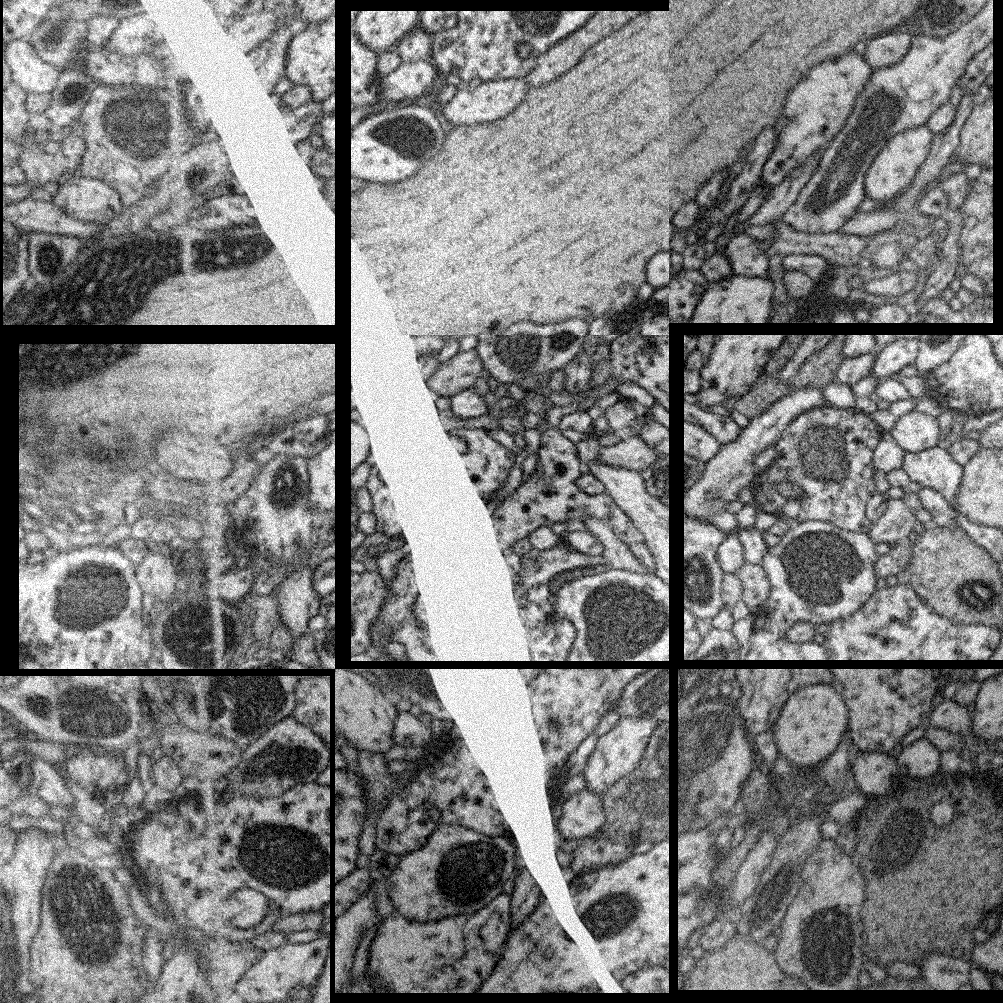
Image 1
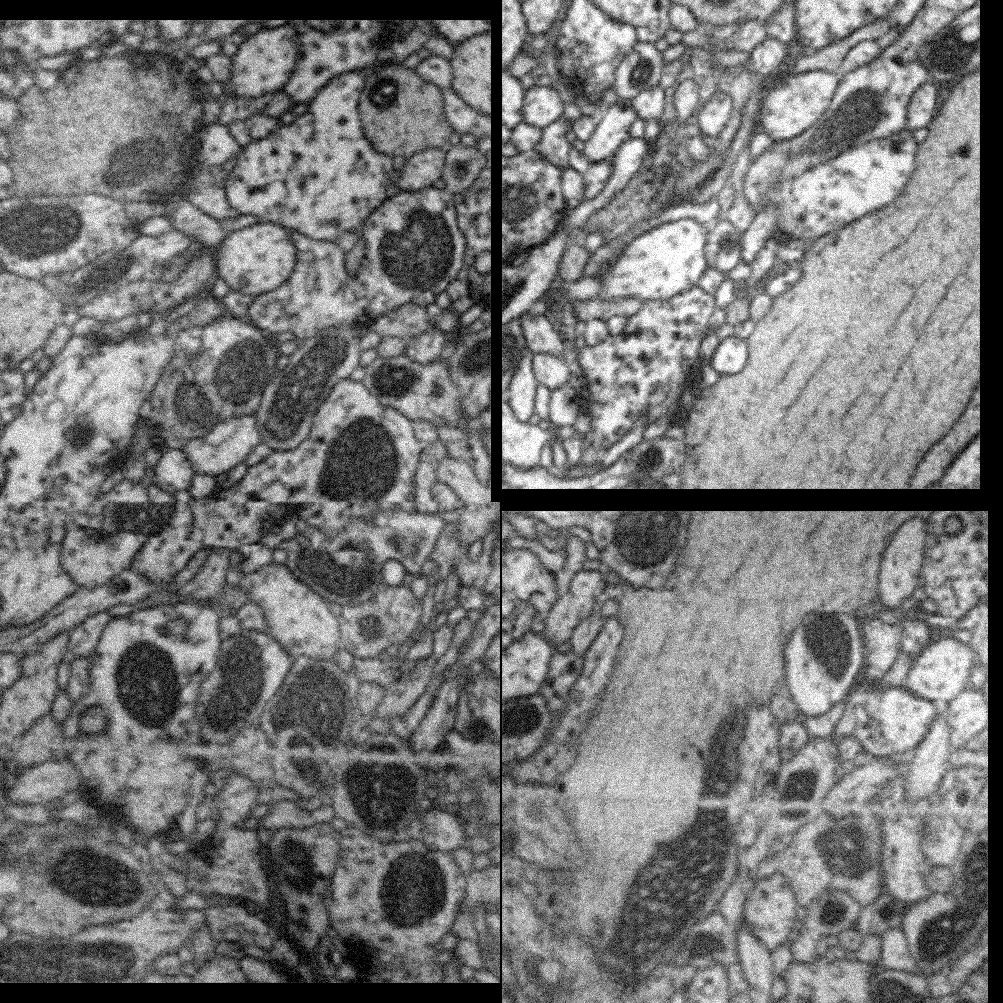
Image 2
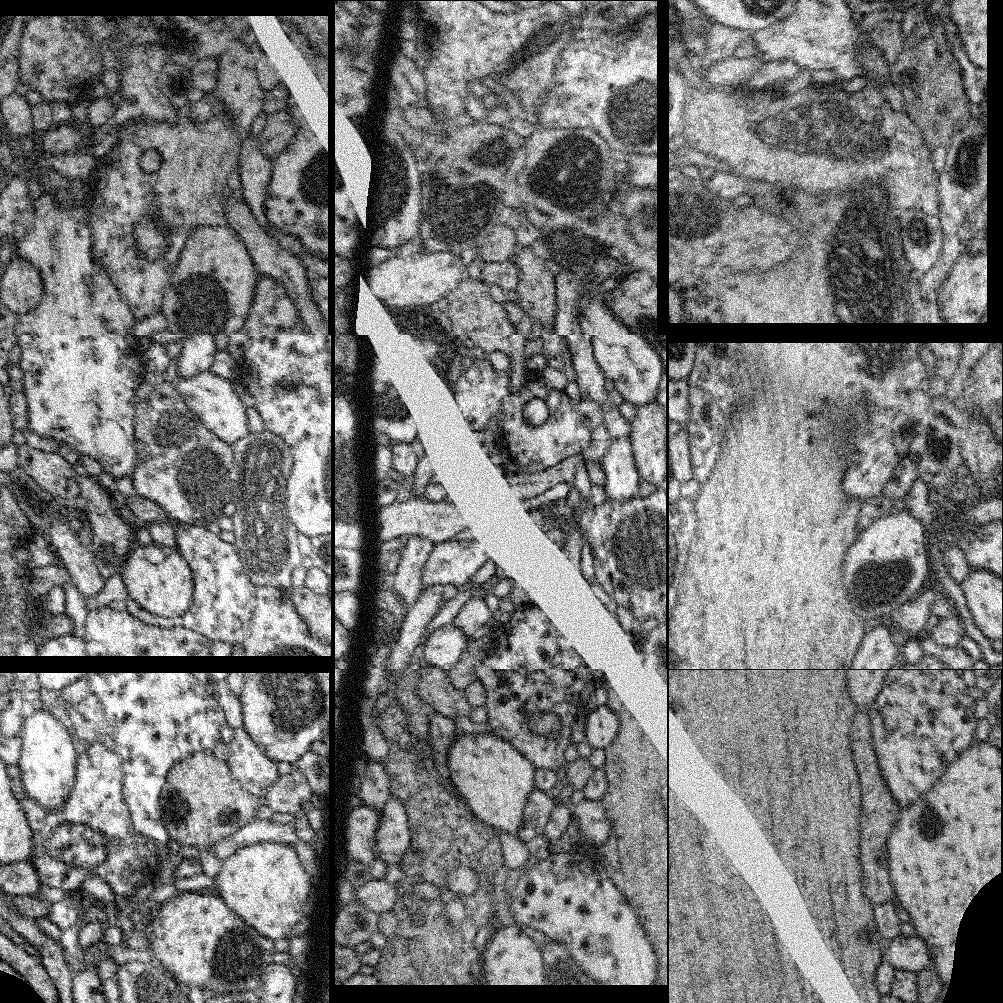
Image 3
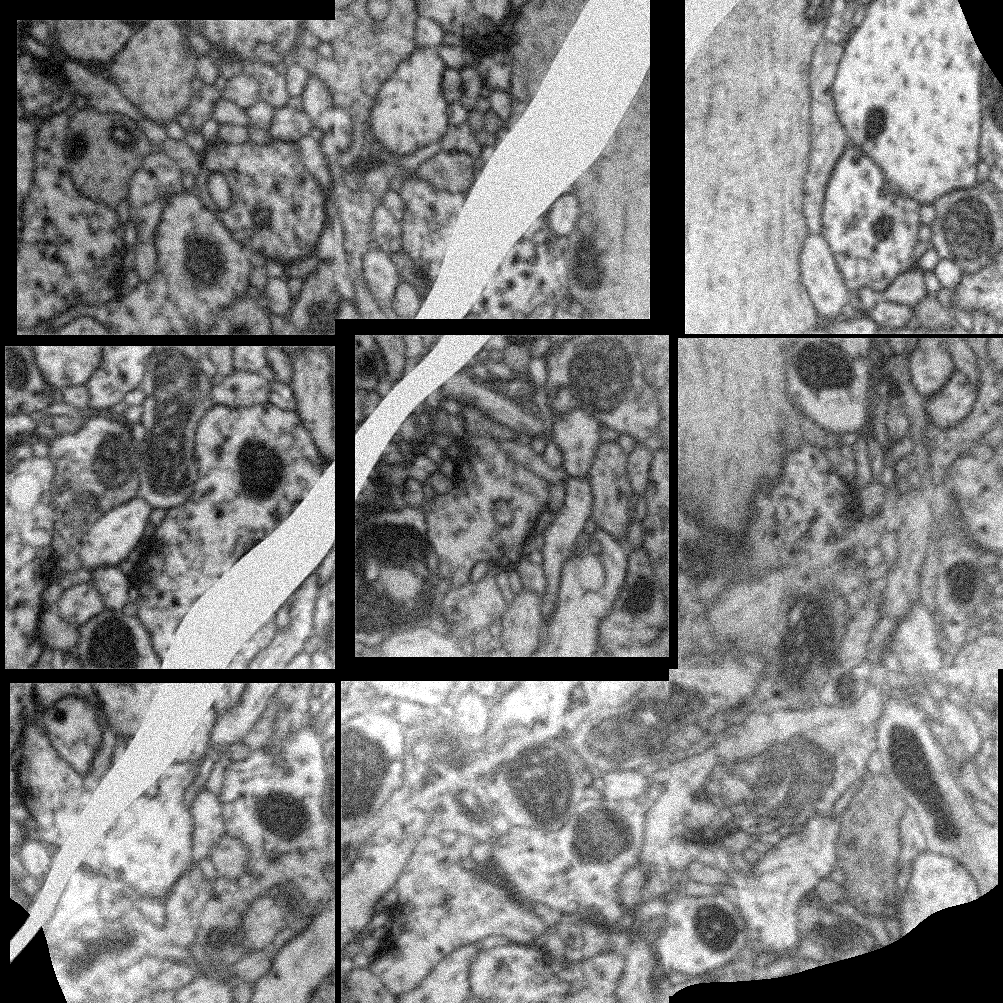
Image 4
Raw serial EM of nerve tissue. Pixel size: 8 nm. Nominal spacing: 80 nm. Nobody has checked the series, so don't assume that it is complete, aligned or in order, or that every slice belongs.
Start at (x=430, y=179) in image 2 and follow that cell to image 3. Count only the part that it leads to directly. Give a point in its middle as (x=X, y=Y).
(x=257, y=773)

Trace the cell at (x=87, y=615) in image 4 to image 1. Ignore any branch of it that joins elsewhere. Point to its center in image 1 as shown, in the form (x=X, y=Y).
(x=527, y=896)

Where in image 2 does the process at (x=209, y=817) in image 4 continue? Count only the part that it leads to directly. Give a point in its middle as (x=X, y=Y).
(x=83, y=640)

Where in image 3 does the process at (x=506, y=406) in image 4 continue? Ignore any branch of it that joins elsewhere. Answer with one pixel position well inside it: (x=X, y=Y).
(x=453, y=564)

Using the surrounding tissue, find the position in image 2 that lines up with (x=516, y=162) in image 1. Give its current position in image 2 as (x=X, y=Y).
(x=842, y=532)

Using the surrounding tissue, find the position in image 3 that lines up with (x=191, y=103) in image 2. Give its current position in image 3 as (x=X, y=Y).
(x=12, y=697)

